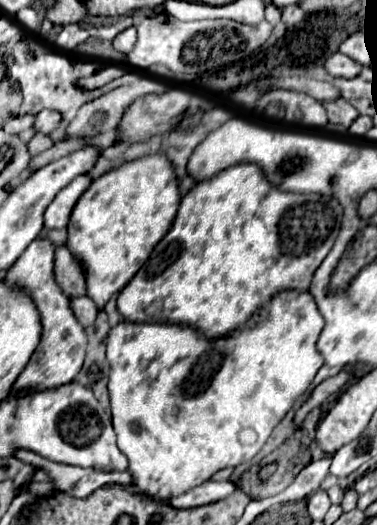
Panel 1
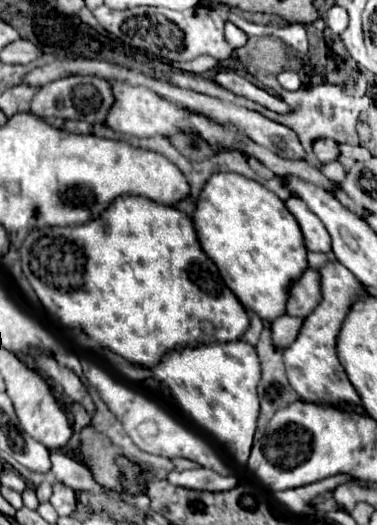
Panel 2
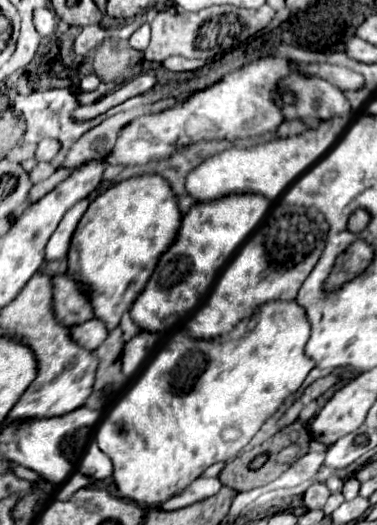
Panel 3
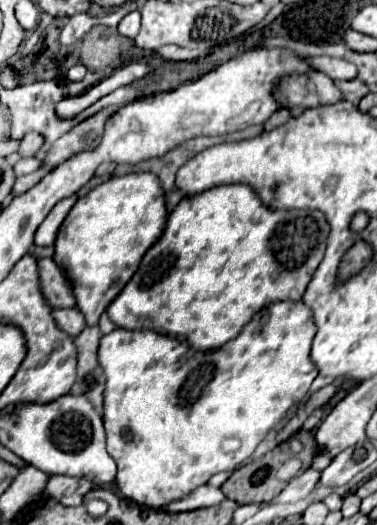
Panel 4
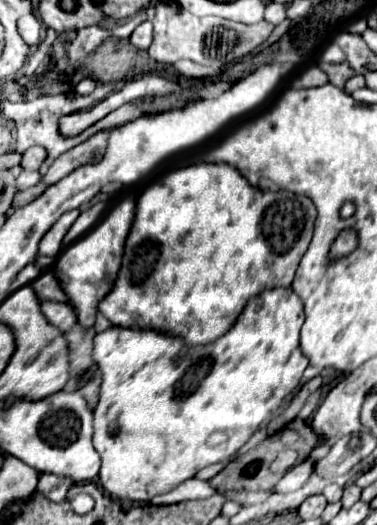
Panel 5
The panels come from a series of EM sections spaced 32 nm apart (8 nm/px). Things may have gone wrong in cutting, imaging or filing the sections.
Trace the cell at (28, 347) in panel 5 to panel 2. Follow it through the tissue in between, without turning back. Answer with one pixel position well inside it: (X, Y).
(311, 365)

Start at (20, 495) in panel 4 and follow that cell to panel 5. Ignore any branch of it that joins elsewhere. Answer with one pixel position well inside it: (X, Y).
(17, 482)

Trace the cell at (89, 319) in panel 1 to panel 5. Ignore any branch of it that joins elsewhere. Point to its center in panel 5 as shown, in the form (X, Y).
(60, 315)

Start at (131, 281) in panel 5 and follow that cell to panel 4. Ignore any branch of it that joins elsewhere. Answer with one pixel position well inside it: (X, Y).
(224, 256)

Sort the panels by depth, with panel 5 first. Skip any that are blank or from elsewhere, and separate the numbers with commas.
5, 4, 3, 1, 2

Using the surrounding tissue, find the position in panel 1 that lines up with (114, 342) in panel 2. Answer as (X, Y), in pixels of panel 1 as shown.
(249, 309)

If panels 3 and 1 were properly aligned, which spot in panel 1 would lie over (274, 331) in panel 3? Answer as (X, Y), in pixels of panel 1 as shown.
(286, 320)

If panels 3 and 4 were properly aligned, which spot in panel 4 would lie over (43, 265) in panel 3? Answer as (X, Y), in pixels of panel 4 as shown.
(34, 248)

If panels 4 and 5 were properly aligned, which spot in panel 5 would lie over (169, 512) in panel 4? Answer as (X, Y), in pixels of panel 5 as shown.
(153, 504)

